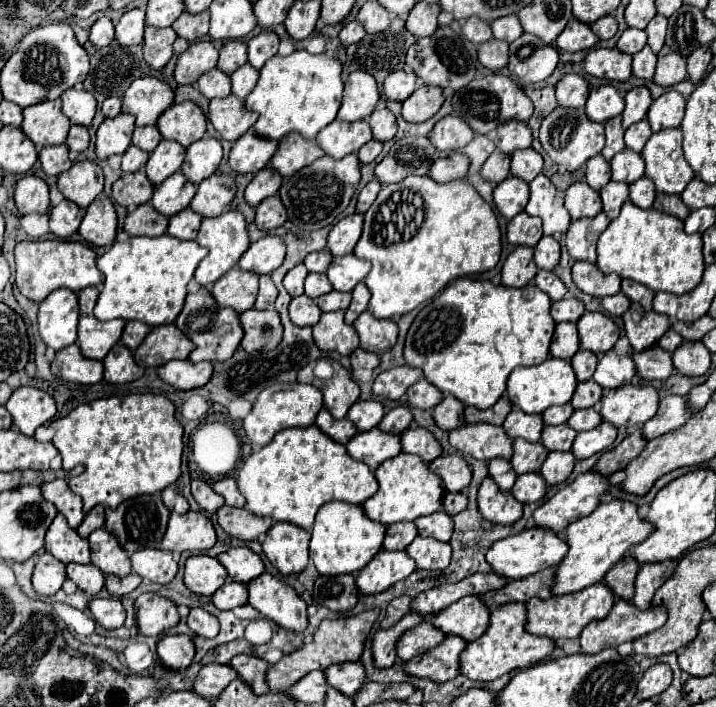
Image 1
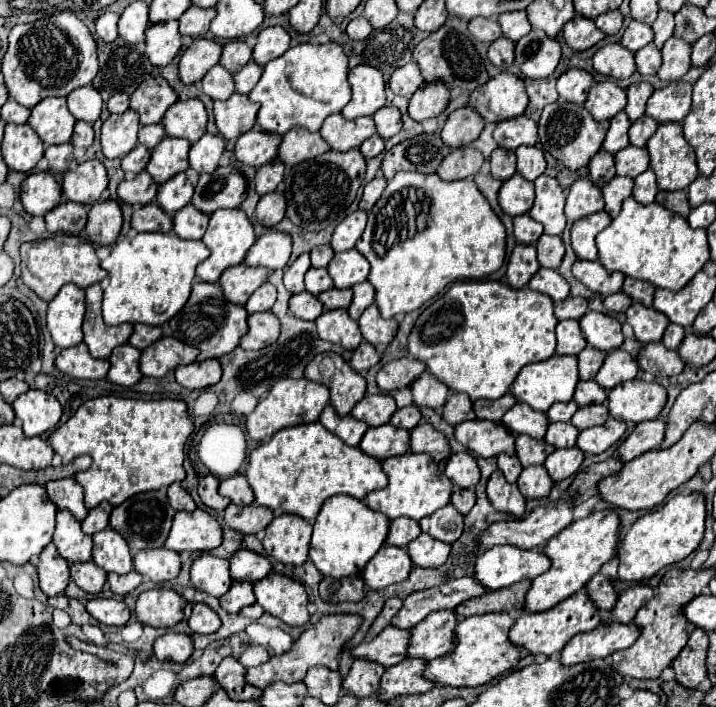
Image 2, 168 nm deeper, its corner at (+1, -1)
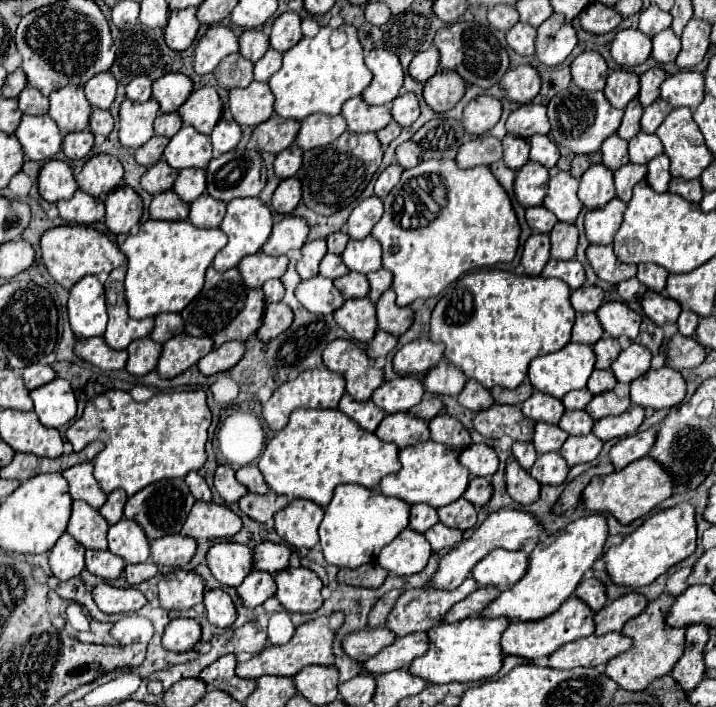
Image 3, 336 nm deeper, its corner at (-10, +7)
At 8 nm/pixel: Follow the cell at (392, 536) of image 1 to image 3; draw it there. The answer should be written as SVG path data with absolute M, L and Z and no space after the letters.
M412 504L412 512L410 512L410 528L412 530L426 532L434 524L438 524L436 508L432 508L428 504Z

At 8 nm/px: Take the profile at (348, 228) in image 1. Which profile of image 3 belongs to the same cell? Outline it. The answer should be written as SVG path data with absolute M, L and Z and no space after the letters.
M370 196L366 200L362 200L350 214L348 218L348 236L352 240L362 240L366 238L374 224L382 218L382 202L378 196Z

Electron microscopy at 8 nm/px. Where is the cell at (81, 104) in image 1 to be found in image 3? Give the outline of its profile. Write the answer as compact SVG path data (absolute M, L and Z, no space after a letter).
M100 72L98 76L94 76L92 80L86 82L86 98L94 108L108 110L110 104L114 102L116 86L118 86L118 82L112 76L112 72Z

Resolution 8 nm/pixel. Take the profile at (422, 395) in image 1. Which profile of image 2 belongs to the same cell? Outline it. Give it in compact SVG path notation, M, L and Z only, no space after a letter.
M427 370L411 384L411 392L413 392L413 404L427 408L441 408L447 402L449 394L445 384L435 380L435 376Z

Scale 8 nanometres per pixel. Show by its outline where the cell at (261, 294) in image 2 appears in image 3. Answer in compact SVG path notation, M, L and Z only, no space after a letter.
M268 280L264 286L264 298L266 302L280 302L284 298L284 286L280 280Z

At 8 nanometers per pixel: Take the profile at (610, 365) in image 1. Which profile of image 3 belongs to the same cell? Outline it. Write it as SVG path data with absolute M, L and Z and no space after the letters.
M632 342L626 350L622 350L612 364L612 372L616 380L622 384L630 384L648 370L650 370L650 350L636 342Z

